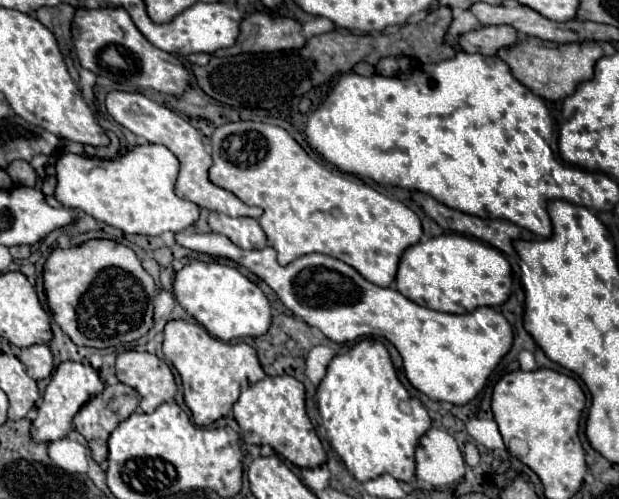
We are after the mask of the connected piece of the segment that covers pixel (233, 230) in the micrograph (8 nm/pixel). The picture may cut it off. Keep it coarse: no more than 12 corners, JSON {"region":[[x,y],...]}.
{"region":[[209,213],[213,233],[241,249],[267,247],[257,219]]}

